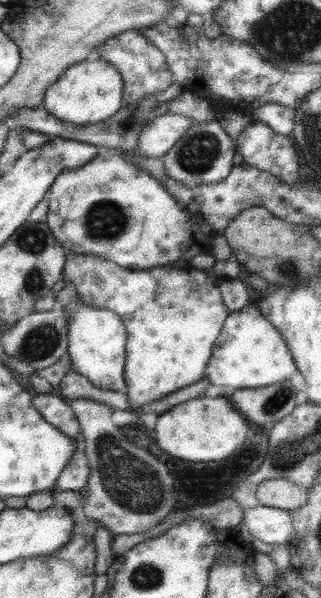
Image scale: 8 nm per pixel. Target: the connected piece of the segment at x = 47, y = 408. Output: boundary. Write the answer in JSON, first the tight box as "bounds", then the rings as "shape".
{"bounds":[32,392,81,439],"shape":[[[57,392],[34,396],[32,405],[48,423],[63,431],[64,435],[74,439],[81,432],[80,424],[68,400],[58,395]]]}

